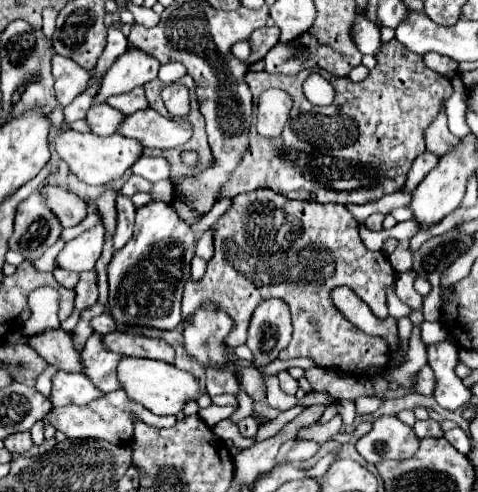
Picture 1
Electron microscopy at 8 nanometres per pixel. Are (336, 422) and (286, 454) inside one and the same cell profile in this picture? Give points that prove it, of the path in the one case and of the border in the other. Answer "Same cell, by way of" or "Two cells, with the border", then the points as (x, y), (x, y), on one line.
Two cells, with the border (295, 439), (297, 441), (317, 441), (320, 445)

